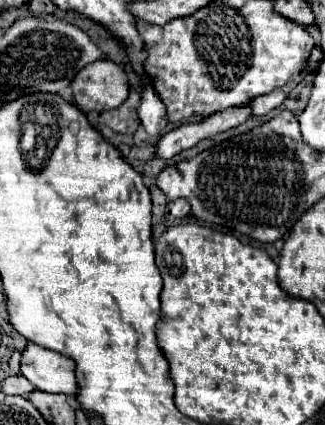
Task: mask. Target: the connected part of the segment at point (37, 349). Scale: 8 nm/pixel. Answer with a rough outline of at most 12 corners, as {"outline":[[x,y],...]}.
{"outline":[[28,343],[20,371],[40,391],[78,399],[76,363]]}

